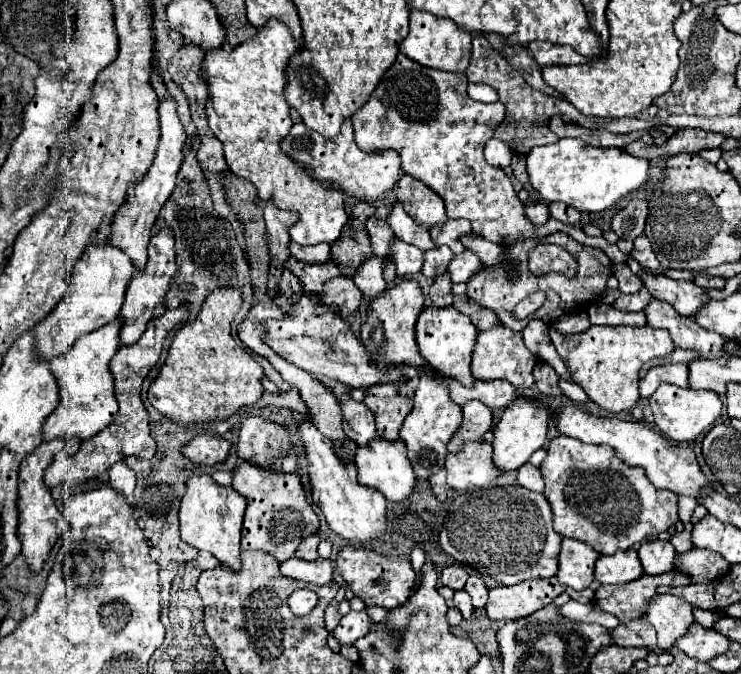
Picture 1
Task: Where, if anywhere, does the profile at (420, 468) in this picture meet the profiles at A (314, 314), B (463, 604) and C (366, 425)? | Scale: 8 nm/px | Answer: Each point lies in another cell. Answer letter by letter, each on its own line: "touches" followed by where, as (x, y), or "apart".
A: touches (422, 374)
B: apart
C: apart

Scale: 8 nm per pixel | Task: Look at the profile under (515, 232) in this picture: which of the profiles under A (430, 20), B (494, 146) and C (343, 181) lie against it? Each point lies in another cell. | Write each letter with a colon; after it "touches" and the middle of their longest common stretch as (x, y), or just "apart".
A: touches (428, 66)
B: touches (485, 157)
C: touches (373, 150)

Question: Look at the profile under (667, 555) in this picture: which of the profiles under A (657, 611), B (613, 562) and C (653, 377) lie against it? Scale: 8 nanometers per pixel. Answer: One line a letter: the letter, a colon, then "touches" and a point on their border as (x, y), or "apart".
A: apart
B: touches (640, 562)
C: apart

